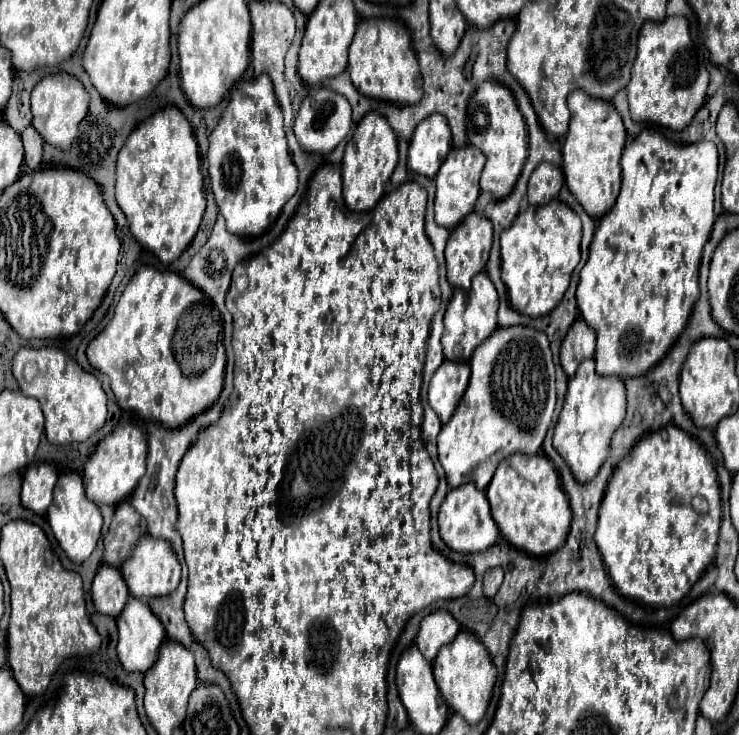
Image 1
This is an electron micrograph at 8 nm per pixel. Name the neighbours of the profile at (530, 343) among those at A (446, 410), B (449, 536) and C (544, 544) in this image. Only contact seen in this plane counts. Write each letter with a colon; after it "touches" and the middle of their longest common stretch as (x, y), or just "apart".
A: touches (462, 394)
B: touches (469, 481)
C: touches (506, 459)

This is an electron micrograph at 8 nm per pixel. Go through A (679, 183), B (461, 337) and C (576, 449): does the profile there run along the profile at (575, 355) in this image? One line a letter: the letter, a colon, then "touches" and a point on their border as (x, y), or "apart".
A: touches (594, 333)
B: apart
C: touches (578, 366)

